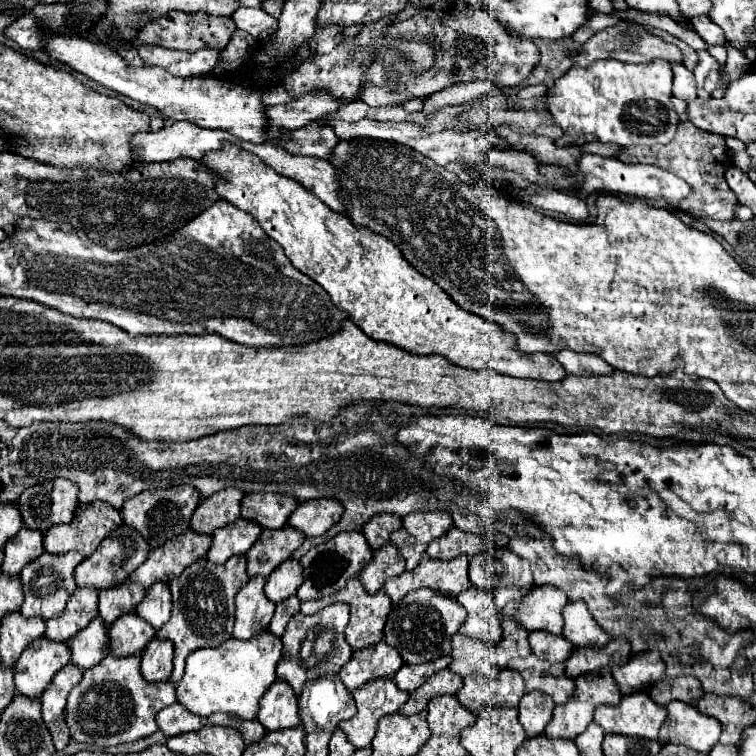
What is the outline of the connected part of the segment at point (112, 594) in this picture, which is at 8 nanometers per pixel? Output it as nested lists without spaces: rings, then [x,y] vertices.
[[[124,582],[118,588],[110,588],[110,590],[100,592],[98,612],[100,612],[100,618],[104,620],[104,624],[110,626],[120,616],[134,612],[136,606],[142,602],[144,592],[146,590],[140,584],[134,584],[134,582]]]

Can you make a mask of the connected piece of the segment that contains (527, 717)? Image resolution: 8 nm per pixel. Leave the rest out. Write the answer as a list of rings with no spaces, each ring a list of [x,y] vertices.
[[[528,692],[522,696],[518,704],[518,722],[522,724],[528,738],[540,736],[546,728],[546,724],[552,720],[554,702],[550,696],[542,692]]]

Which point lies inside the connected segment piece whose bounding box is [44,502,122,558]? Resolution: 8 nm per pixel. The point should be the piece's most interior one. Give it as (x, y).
(93, 522)

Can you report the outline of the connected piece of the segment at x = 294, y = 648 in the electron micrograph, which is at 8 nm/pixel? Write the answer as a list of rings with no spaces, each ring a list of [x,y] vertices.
[[[332,604],[326,606],[324,610],[306,616],[298,612],[286,626],[286,632],[282,636],[284,650],[282,650],[282,660],[278,662],[276,676],[292,686],[296,694],[302,692],[306,680],[322,678],[322,676],[334,676],[340,672],[340,668],[350,660],[352,648],[344,640],[344,628],[350,620],[350,606],[348,604]]]

